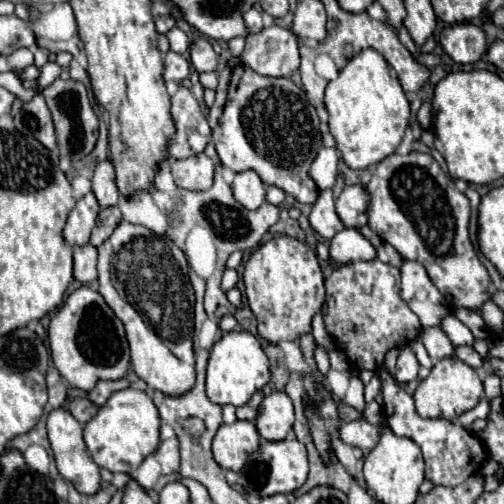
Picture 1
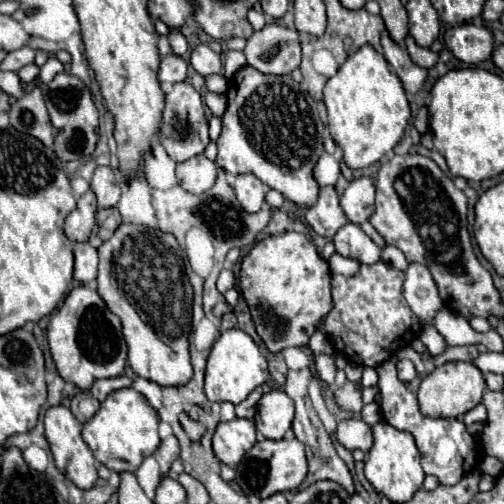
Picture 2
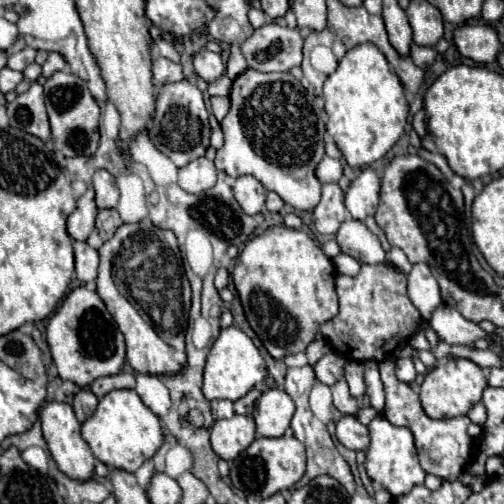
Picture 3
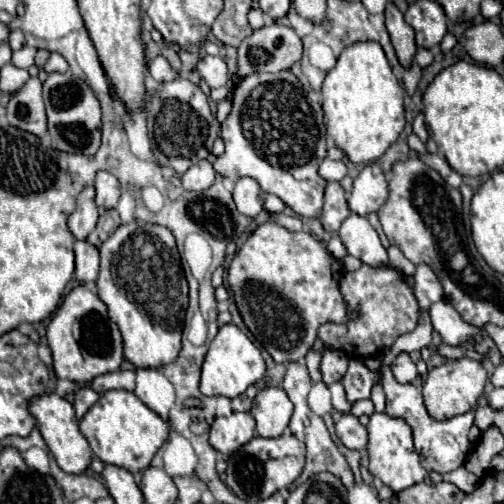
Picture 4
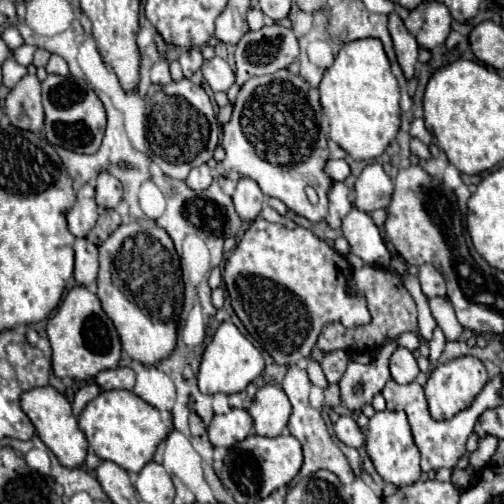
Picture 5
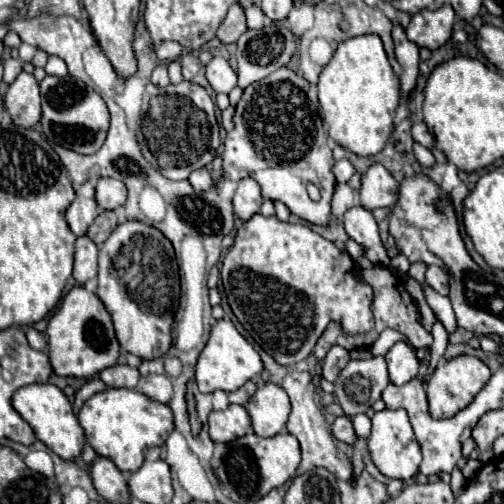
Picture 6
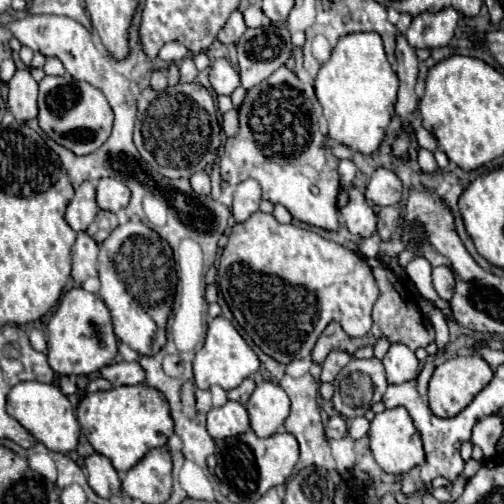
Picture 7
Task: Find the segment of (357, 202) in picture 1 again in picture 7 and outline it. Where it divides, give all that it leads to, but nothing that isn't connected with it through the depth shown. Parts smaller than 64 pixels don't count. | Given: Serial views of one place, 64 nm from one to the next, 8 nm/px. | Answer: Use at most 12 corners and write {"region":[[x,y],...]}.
{"region":[[378,168],[364,196],[372,206],[398,204],[402,182]]}

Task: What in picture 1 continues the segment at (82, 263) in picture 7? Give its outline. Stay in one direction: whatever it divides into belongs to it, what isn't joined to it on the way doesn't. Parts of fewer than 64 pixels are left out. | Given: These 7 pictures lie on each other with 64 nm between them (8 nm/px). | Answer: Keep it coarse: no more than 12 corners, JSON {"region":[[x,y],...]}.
{"region":[[92,244],[74,246],[74,278],[98,278],[98,252]]}

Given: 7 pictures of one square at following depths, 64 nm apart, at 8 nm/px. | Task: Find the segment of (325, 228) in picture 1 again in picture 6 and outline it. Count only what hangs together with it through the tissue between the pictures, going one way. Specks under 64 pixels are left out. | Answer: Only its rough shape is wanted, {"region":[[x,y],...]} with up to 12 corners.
{"region":[[336,184],[332,216],[342,220],[344,212],[356,204],[348,184]]}

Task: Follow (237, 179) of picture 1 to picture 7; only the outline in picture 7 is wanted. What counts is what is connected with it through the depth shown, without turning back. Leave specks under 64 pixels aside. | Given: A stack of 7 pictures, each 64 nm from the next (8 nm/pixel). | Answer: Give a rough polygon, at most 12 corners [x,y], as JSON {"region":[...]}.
{"region":[[244,180],[234,192],[232,216],[244,222],[258,210],[260,184]]}

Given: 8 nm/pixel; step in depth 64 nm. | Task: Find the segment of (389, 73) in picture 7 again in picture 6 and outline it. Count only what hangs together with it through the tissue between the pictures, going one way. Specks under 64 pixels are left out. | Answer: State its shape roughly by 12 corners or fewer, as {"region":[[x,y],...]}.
{"region":[[382,40],[340,42],[320,74],[328,136],[376,156],[400,82]]}

